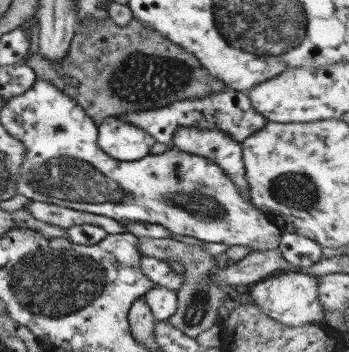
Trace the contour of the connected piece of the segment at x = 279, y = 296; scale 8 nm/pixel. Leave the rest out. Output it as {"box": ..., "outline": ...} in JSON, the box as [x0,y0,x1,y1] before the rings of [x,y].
{"box":[249,270,324,326],"outline":[[[289,270],[267,276],[264,280],[249,286],[249,300],[257,305],[273,322],[289,326],[317,324],[323,318],[324,306],[318,299],[318,282],[316,277]]]}

